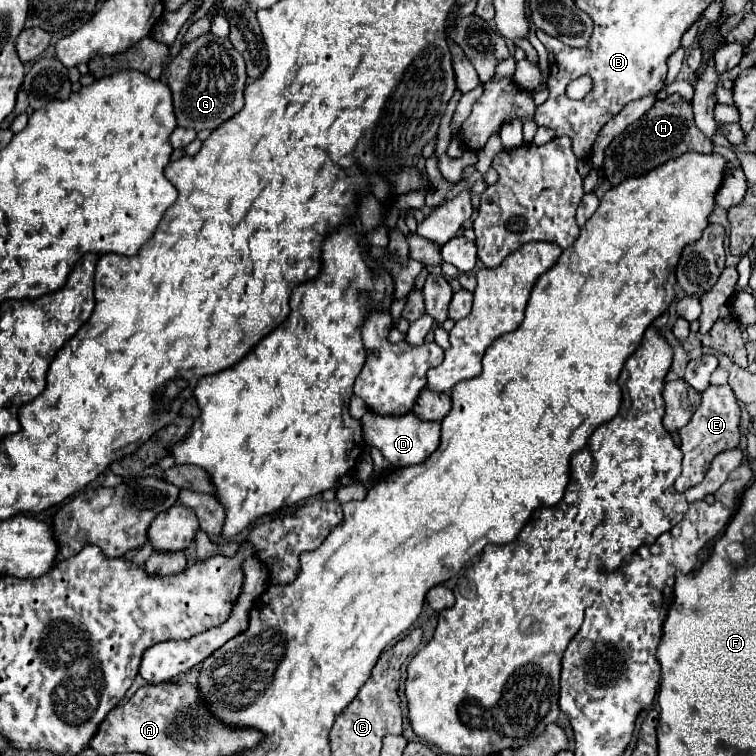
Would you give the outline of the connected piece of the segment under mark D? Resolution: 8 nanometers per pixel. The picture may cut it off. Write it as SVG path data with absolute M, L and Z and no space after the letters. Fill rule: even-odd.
M365 413L361 417L361 425L363 425L365 443L377 447L383 453L383 457L395 467L423 463L439 447L439 439L441 439L439 421L421 421L413 413L405 413L399 417L383 417L375 413Z

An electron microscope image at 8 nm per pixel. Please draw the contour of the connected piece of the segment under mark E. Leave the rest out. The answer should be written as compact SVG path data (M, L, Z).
M709 385L701 393L701 405L693 413L691 421L679 429L681 451L683 451L683 471L681 471L679 479L675 481L675 489L679 493L683 493L703 481L715 455L729 451L729 449L737 449L739 439L741 439L739 423L741 423L741 407L735 401L735 393L731 393L731 387L729 385Z

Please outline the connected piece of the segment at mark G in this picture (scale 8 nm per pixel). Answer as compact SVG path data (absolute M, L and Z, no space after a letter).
M213 33L201 35L181 49L181 53L169 63L165 77L173 93L173 107L179 127L213 131L243 107L243 89L247 83L245 61L229 39L215 37Z

